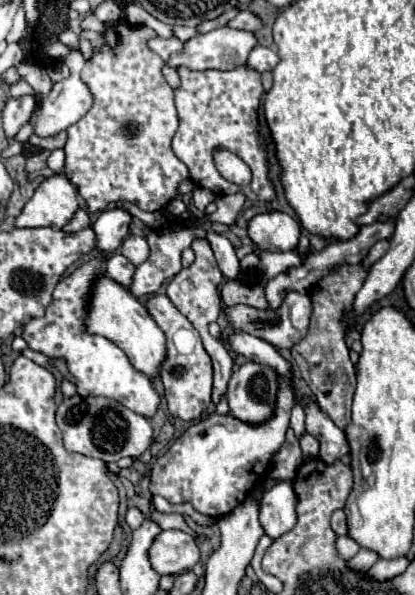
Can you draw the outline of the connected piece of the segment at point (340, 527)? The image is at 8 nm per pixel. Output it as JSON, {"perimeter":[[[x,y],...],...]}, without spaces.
{"perimeter":[[[340,509],[340,511],[336,511],[336,513],[332,515],[332,529],[334,529],[334,533],[336,533],[336,535],[348,535],[346,515],[344,515],[344,511],[342,511],[342,509]]]}

